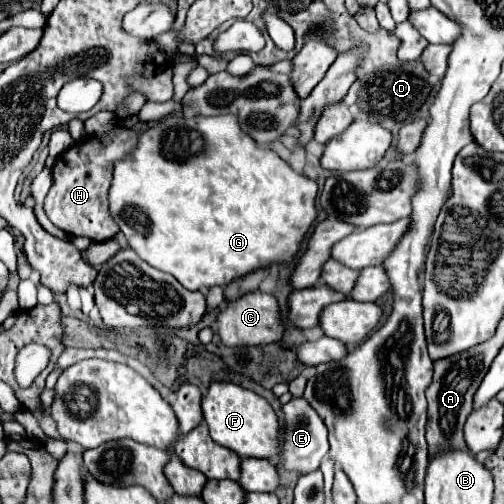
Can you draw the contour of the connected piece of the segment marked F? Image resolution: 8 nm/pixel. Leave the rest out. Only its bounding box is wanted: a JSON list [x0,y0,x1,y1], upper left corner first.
[202,382,278,458]

